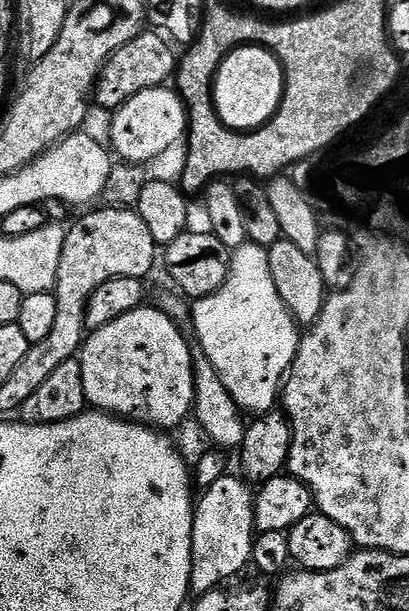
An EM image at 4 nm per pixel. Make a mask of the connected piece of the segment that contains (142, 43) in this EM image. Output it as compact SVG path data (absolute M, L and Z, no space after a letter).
M144 33L121 45L107 60L103 67L103 72L99 74L99 79L95 82L93 99L98 106L104 107L105 110L116 112L119 108L124 107L130 99L137 97L145 89L162 87L168 82L167 78L174 76L177 71L177 54L176 48L162 34Z

